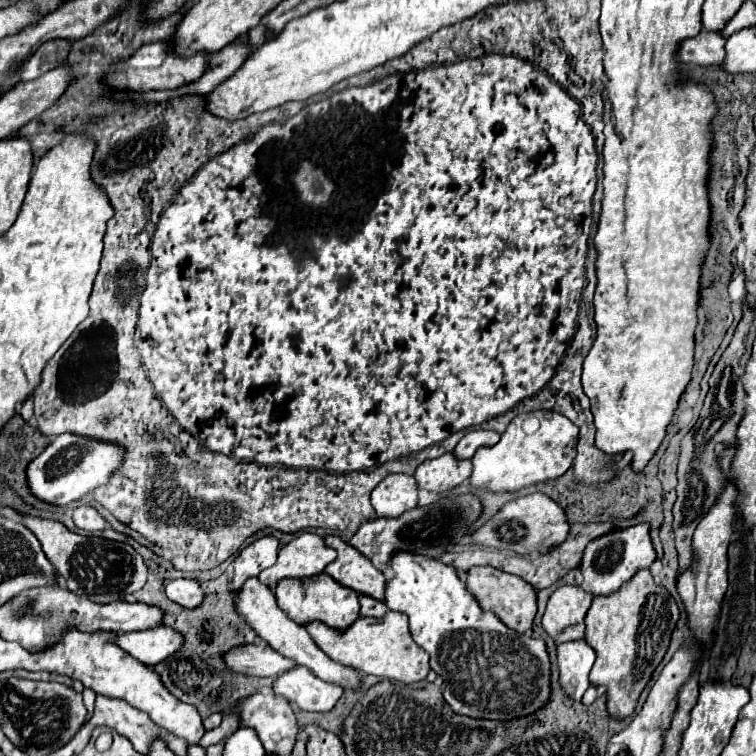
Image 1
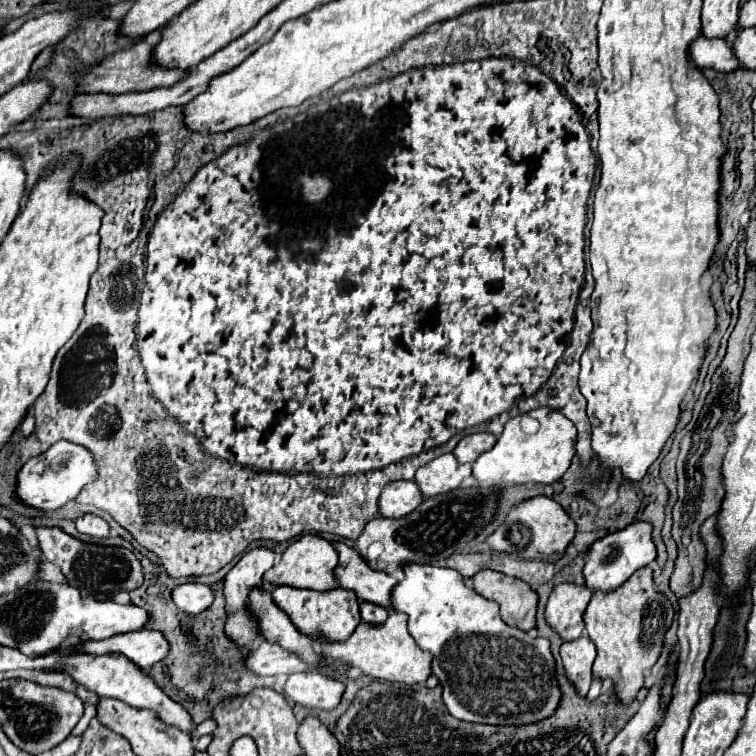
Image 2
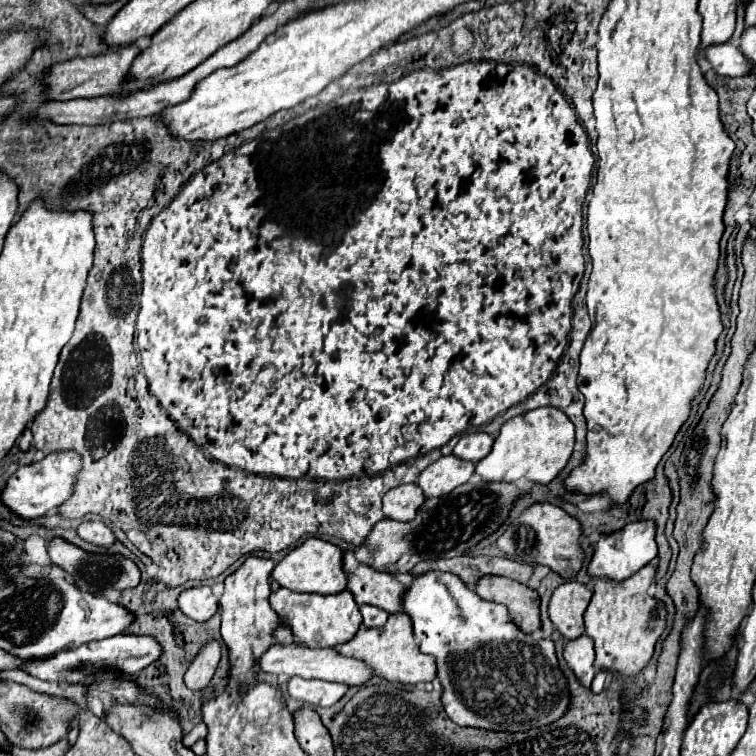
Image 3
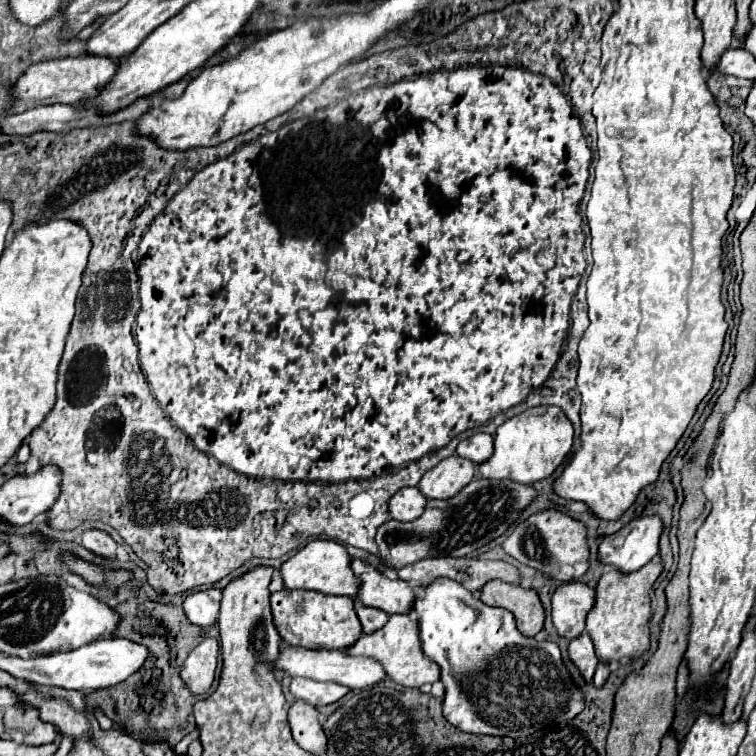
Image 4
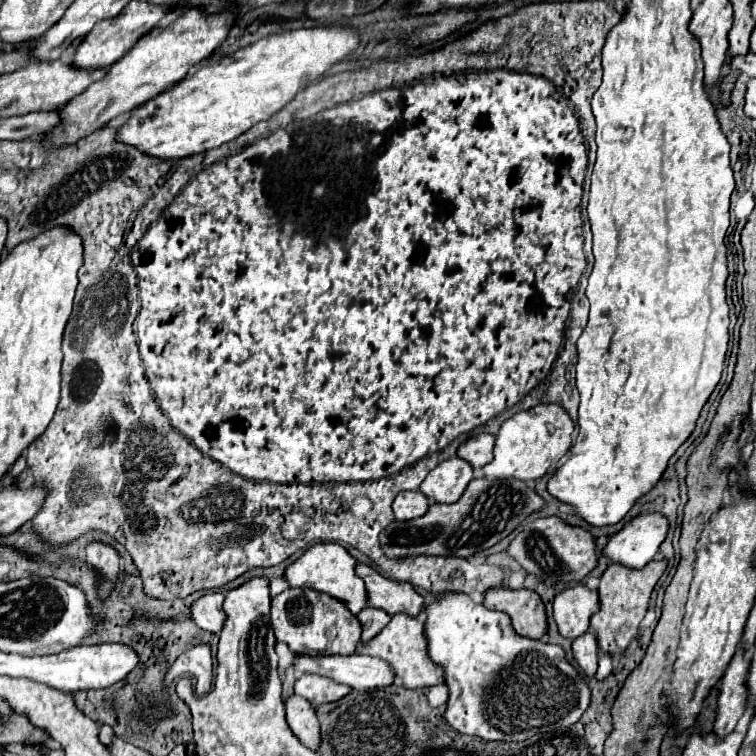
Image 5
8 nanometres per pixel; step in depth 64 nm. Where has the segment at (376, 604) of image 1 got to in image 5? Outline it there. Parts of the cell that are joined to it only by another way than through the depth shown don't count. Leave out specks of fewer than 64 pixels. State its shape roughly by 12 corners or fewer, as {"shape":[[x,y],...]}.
{"shape":[[360,610],[362,642],[374,638],[390,622],[384,610]]}

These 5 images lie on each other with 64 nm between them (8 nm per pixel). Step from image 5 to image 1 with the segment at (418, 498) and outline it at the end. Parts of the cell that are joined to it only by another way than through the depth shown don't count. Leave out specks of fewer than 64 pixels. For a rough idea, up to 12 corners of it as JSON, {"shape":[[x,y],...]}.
{"shape":[[388,474],[372,490],[378,516],[416,508],[414,476]]}

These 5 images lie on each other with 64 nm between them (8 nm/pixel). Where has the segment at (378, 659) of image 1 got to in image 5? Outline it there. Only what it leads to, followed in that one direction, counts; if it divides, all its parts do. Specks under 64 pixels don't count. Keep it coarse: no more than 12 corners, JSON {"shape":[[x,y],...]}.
{"shape":[[396,614],[380,636],[360,644],[392,664],[396,682],[444,682],[426,650],[424,614]]}

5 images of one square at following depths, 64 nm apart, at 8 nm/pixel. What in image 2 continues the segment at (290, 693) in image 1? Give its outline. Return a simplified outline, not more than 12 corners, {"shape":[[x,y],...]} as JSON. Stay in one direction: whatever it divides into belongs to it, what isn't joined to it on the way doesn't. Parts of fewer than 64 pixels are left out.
{"shape":[[318,672],[288,676],[282,692],[300,706],[332,710],[344,682]]}

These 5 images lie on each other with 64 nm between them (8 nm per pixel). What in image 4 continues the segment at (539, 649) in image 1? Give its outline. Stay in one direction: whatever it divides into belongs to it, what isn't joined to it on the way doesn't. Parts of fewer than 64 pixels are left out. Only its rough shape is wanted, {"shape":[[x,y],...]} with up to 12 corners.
{"shape":[[438,578],[416,598],[444,718],[528,736],[582,692],[556,642]]}

